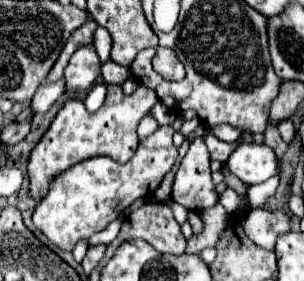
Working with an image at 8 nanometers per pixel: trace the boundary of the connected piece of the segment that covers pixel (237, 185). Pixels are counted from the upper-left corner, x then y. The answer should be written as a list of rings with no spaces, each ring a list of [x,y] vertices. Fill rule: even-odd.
[[[226,165],[222,167],[222,173],[226,175],[226,185],[228,185],[230,189],[234,189],[234,191],[238,191],[240,195],[244,195],[244,193],[246,193],[246,189],[248,189],[248,187],[246,187],[246,185],[244,185],[244,183],[242,183],[242,181],[240,181],[238,177],[234,177],[234,175],[230,175],[230,173],[226,171]]]

